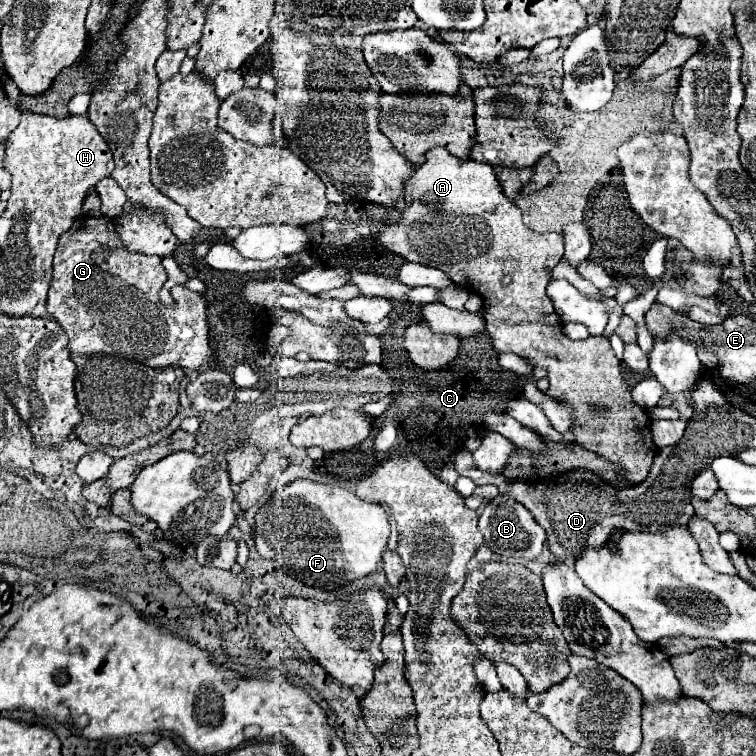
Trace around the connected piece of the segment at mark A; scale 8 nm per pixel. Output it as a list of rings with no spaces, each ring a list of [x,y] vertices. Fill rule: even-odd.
[[[440,146],[428,150],[426,162],[418,166],[408,178],[404,188],[404,202],[406,208],[402,212],[402,218],[394,224],[386,224],[380,230],[380,244],[384,244],[384,248],[388,248],[390,252],[400,254],[408,262],[420,262],[424,266],[440,268],[454,284],[466,282],[468,290],[480,292],[486,310],[486,332],[492,336],[494,348],[498,352],[520,354],[534,364],[546,366],[550,388],[544,394],[570,406],[574,416],[574,422],[570,426],[574,442],[608,460],[614,470],[626,480],[626,484],[640,484],[648,476],[652,460],[656,456],[648,412],[632,400],[630,388],[620,372],[620,360],[616,358],[608,338],[588,336],[586,340],[574,342],[564,336],[562,320],[560,316],[556,316],[552,300],[546,294],[550,270],[564,254],[562,234],[536,234],[526,228],[520,218],[520,208],[502,194],[492,166],[474,160],[460,160]],[[504,276],[512,276],[512,282],[508,286],[502,284]],[[592,408],[596,408],[598,414],[594,414]]]

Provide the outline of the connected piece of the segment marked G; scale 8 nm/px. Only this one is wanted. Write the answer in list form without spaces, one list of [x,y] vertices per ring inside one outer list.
[[[80,216],[70,230],[66,230],[60,240],[52,262],[52,284],[48,290],[46,310],[60,322],[68,340],[72,354],[116,354],[124,358],[134,358],[152,368],[180,366],[190,370],[208,368],[212,350],[208,346],[208,320],[204,298],[185,285],[171,288],[174,304],[164,306],[158,298],[162,284],[166,282],[166,270],[160,258],[150,258],[146,254],[128,252],[120,238],[116,236],[116,224],[108,218]]]

